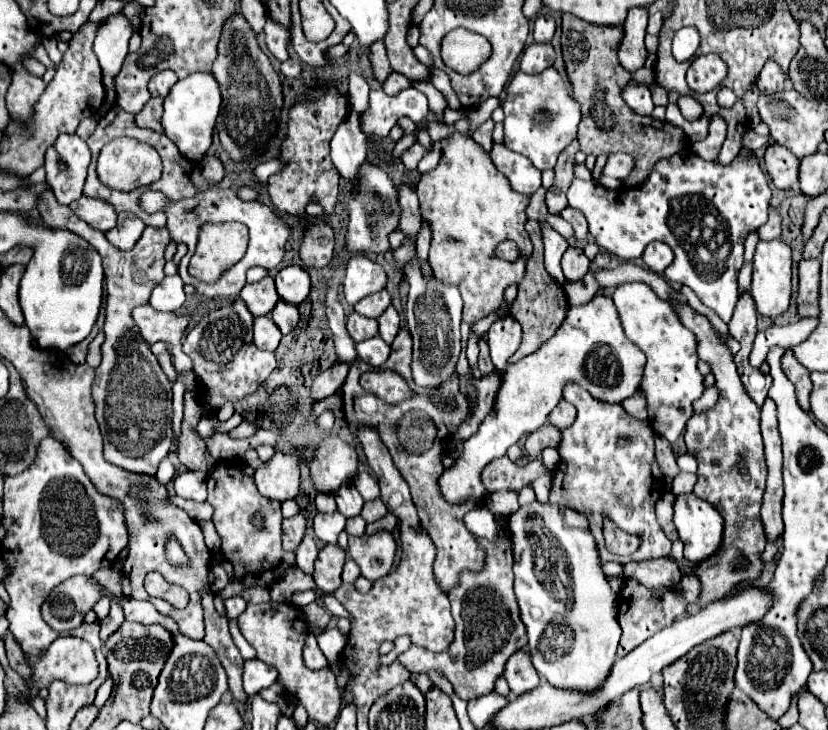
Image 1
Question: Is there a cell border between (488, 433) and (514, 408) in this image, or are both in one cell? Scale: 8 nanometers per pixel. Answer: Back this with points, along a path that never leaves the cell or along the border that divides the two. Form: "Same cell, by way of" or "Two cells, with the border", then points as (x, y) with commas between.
Same cell, by way of (500, 423)

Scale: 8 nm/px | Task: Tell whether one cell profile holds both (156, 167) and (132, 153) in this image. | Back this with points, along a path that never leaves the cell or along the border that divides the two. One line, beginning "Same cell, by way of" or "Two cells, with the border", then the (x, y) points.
Same cell, by way of (145, 156)

